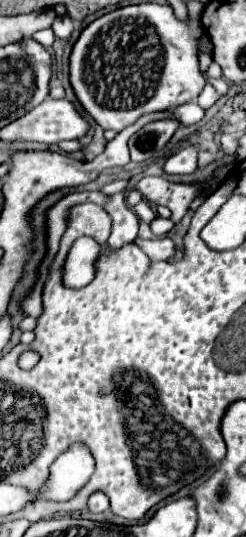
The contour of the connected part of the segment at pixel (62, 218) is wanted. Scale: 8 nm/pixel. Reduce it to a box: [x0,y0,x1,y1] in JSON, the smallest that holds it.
[48,193,90,255]

